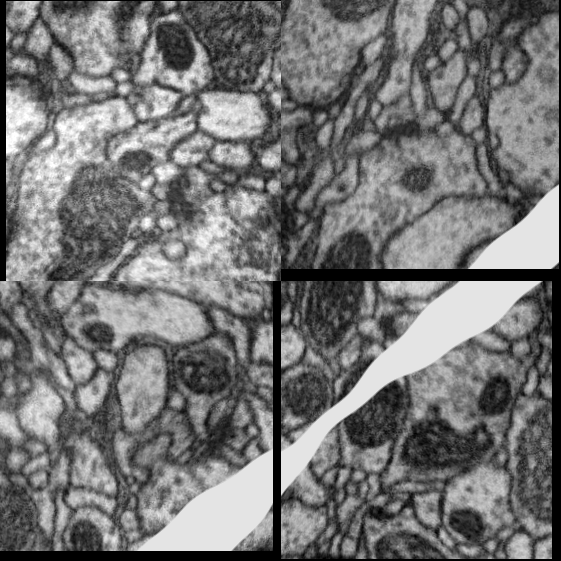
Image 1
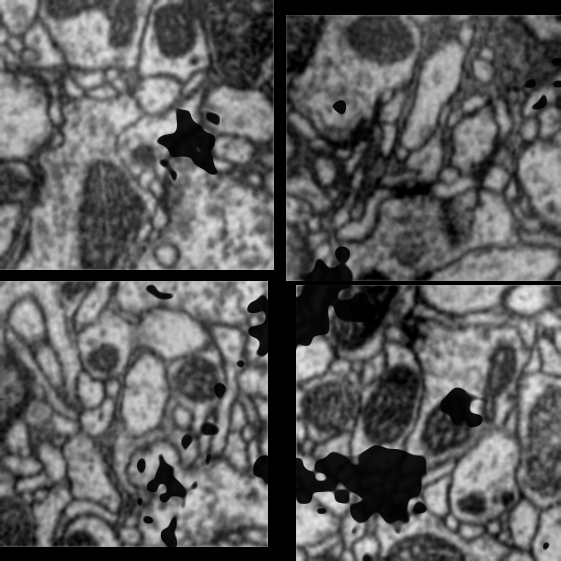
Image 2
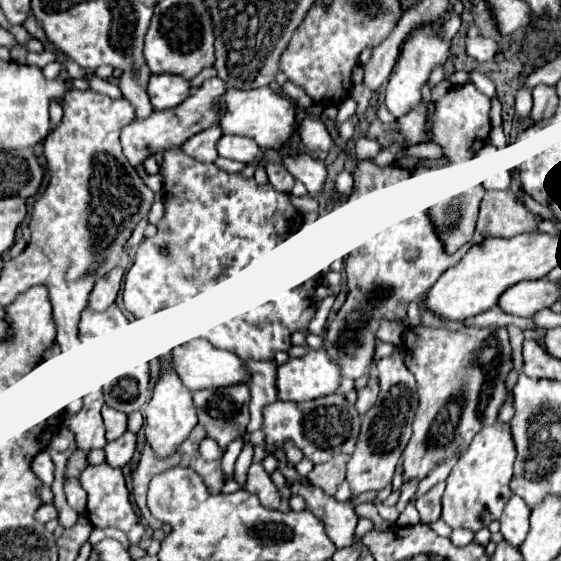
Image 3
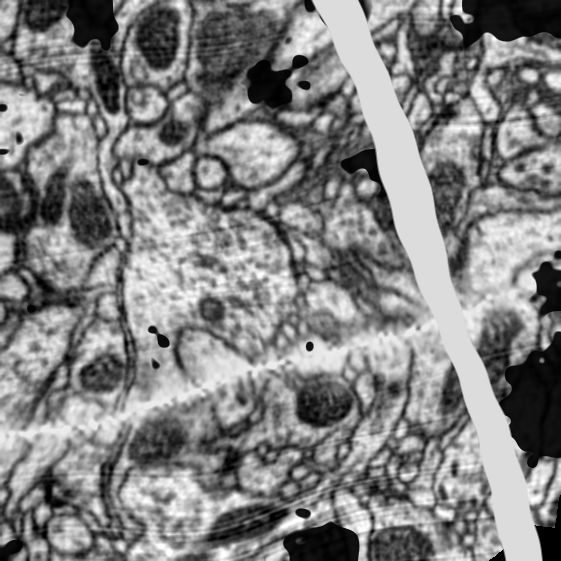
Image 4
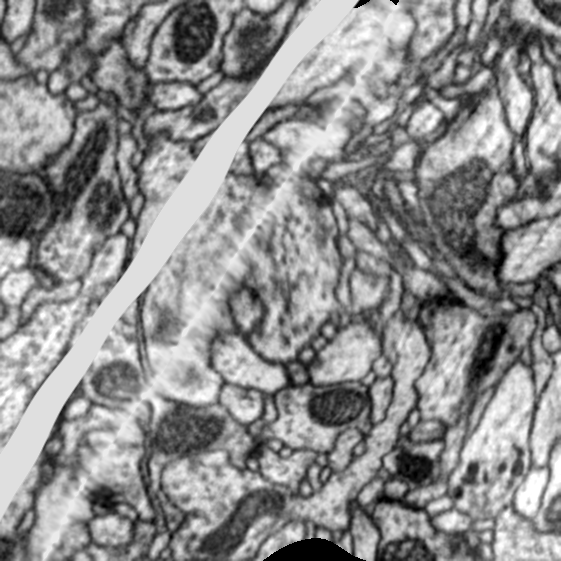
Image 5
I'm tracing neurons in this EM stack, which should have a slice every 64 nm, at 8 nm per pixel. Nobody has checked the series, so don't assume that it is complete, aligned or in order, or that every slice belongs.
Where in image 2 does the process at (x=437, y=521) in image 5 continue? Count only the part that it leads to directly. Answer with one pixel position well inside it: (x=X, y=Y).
(x=470, y=532)

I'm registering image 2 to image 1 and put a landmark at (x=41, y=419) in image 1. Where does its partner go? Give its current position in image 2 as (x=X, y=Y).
(x=47, y=442)

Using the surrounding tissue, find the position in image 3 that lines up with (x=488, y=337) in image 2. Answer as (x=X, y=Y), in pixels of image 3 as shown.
(x=478, y=343)

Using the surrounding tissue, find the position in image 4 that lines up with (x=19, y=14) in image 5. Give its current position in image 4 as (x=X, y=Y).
(x=8, y=17)

